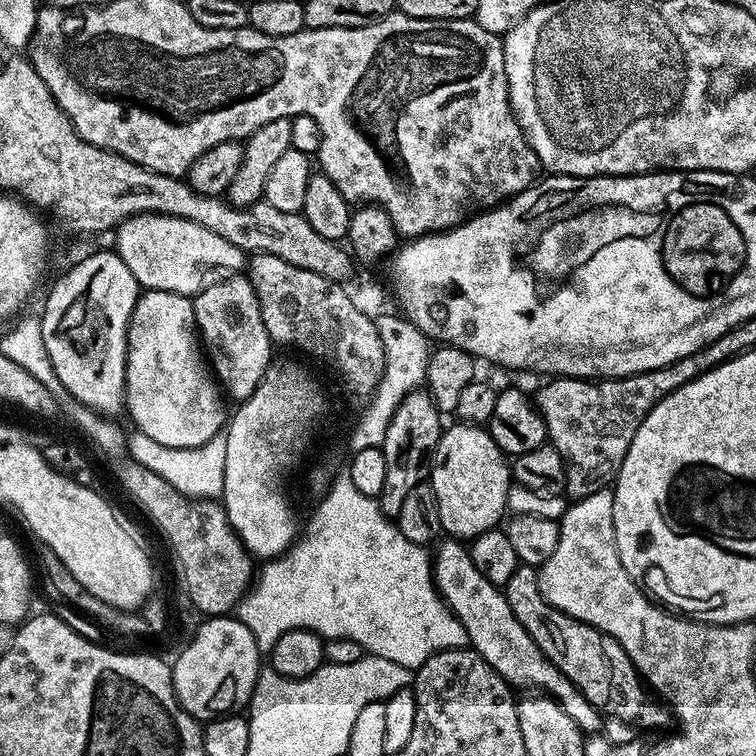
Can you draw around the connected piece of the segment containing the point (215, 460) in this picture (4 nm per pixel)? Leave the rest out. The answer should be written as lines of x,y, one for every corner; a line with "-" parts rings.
137,428
129,431
126,438
129,459
162,476
182,494
194,499
212,500
223,493
225,452
217,441
213,440
194,448
168,447
142,434

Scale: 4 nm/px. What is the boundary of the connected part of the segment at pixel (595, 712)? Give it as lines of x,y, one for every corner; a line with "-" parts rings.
455,538
441,539
435,548
432,578
436,581
436,589
441,598
465,627
471,648
513,689
528,690
533,684
536,687
533,689
558,701
562,710
574,718
581,732
599,733
602,728
600,711
586,702
582,690
578,690
578,686
574,686
574,682
570,682
570,678
566,678
566,674
562,674
562,670
558,670
558,666
554,666
546,654
542,654
542,650
538,650
534,638
530,638
530,634
522,630
522,622
514,618
514,610
510,610
510,602
506,602
503,591
482,578
482,574
478,574
478,566
474,566
468,548

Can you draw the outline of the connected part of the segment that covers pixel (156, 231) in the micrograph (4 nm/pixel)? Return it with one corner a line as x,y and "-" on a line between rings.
140,212
123,220
115,229
115,236
115,251
119,252
122,262
126,262
130,274
134,274
144,290
166,290
192,298
204,287
207,272
228,268
224,270
236,274
246,264
246,253
234,246
234,242
226,242
222,234
214,234
214,230
198,226
198,222
177,216

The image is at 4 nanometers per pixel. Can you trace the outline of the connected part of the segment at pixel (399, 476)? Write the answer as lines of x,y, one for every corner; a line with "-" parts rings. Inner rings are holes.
427,390
412,391
401,400
394,410
393,418
386,427
383,442
384,457
386,458
386,482
380,491
380,509
384,515
394,518
398,510
402,510
402,501
408,497
414,486
425,483
430,472
432,453
435,452
442,431
442,413
434,406

